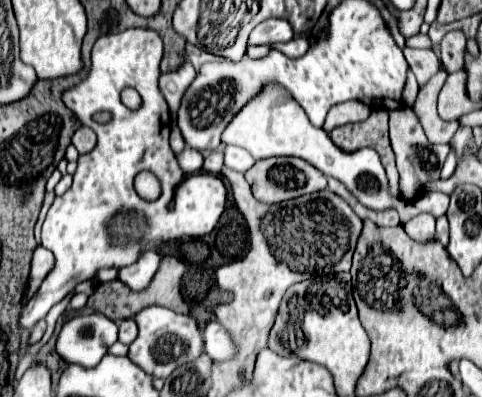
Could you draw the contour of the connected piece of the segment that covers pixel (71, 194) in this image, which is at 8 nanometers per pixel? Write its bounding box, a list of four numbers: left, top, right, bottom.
[20,28,184,330]

